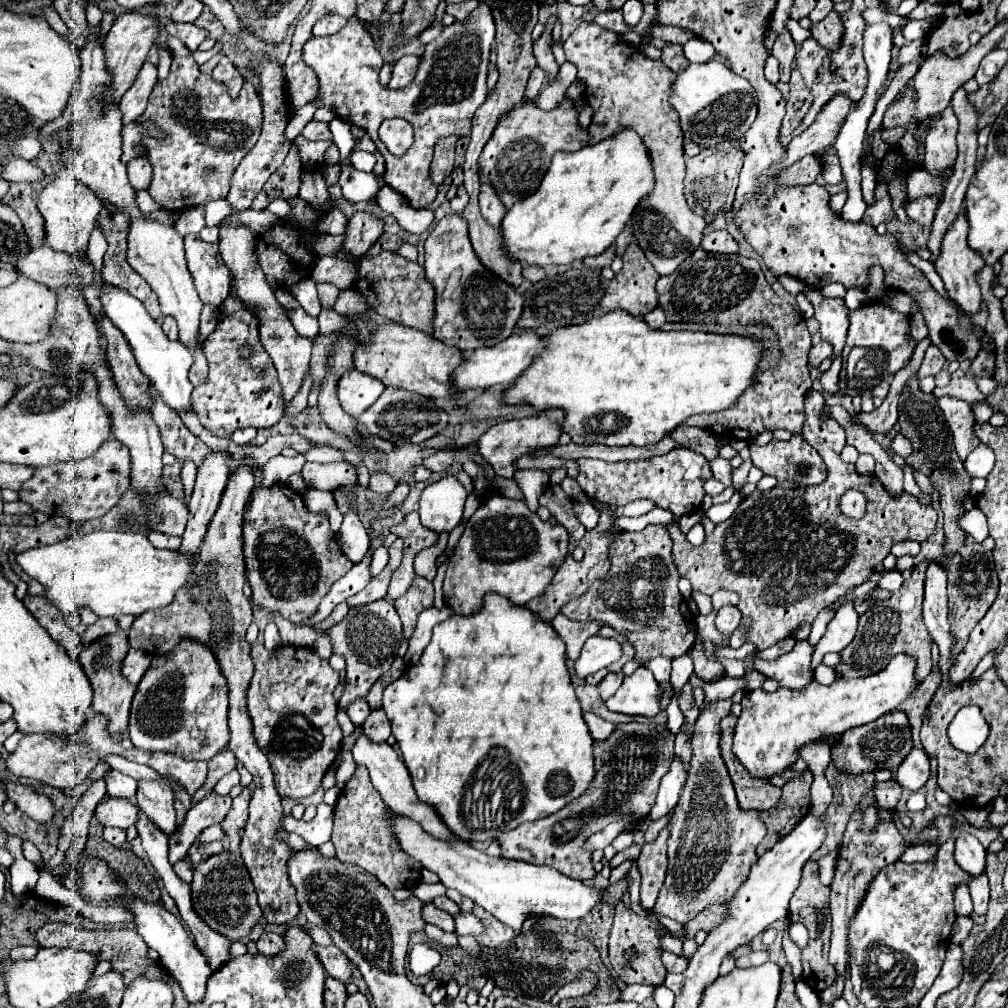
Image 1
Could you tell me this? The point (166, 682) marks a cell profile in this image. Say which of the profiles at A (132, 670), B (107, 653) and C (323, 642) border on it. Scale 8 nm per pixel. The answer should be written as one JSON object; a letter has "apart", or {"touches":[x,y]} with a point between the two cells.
{"A":{"touches":[146,671]},"B":{"touches":[130,707]},"C":"apart"}

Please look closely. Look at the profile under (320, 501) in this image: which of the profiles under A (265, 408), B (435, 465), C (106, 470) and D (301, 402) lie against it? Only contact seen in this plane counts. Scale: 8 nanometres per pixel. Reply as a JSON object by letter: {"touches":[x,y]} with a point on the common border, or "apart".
{"A":"apart","B":"apart","C":"apart","D":"apart"}

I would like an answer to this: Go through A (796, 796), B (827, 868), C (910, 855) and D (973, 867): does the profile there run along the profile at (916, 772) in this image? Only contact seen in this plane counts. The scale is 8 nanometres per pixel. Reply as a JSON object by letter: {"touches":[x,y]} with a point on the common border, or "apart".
{"A":"apart","B":"apart","C":"apart","D":"apart"}

